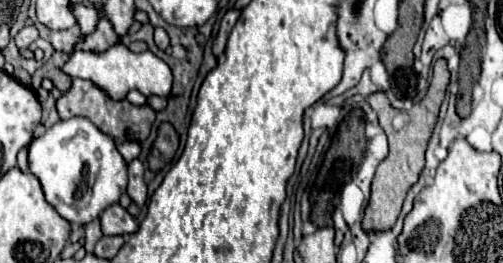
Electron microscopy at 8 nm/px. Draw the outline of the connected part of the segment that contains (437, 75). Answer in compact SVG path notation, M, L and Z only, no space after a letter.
M437 60L435 66L433 66L433 78L431 78L427 96L419 104L415 104L411 108L411 122L409 122L407 128L403 128L399 132L393 130L392 125L392 121L398 111L392 107L388 97L383 92L377 92L377 94L369 96L369 104L377 112L379 124L381 124L381 128L387 134L389 154L377 166L377 172L375 172L375 178L373 178L373 184L371 184L371 198L369 198L369 204L365 208L365 216L363 216L363 230L365 232L371 232L371 230L373 232L383 232L383 230L389 230L395 224L395 220L397 220L397 216L401 212L401 206L403 206L407 190L419 180L419 174L421 174L421 170L425 166L425 148L427 148L429 136L433 132L433 126L437 122L439 106L441 106L441 102L445 98L447 84L449 84L447 62L445 60Z

